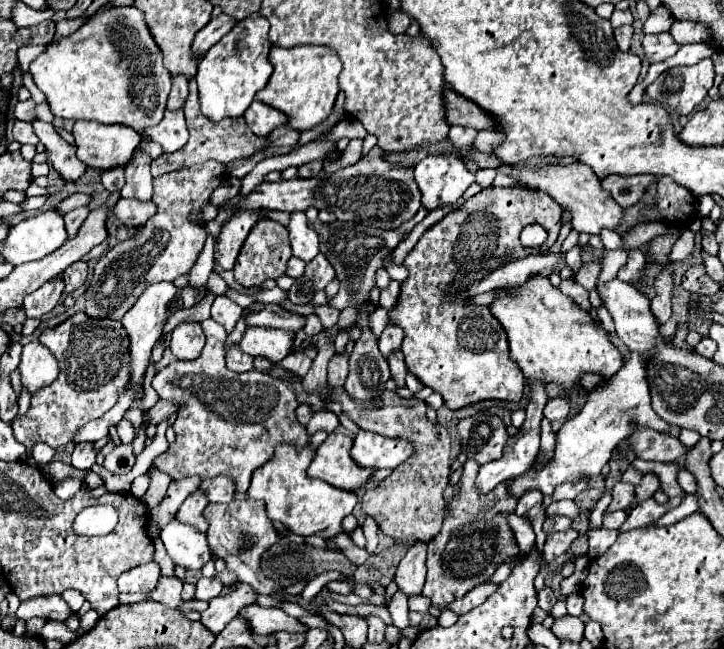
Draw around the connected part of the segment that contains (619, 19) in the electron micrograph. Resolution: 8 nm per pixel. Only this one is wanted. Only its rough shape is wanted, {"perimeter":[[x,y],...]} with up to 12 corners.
{"perimeter":[[615,10],[610,18],[612,28],[632,25],[630,10]]}

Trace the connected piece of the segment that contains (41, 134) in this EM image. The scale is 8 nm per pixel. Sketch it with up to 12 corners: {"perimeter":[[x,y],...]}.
{"perimeter":[[39,118],[33,130],[51,166],[67,180],[77,180],[85,164],[75,156],[53,124]]}

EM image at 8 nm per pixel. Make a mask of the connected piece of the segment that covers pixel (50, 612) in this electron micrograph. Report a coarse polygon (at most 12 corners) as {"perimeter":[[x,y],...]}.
{"perimeter":[[57,594],[23,600],[19,620],[33,616],[63,622],[71,614]]}

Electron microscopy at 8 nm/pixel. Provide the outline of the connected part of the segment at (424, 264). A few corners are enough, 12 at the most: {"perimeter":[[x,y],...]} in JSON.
{"perimeter":[[491,186],[407,254],[391,324],[407,370],[457,410],[519,402],[525,378],[489,306],[451,300],[545,254],[561,206]]}

